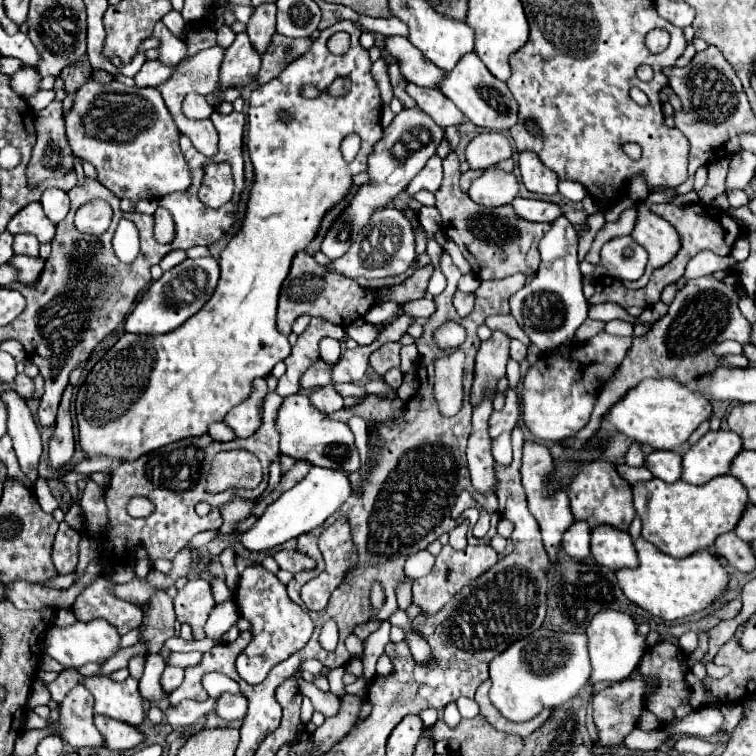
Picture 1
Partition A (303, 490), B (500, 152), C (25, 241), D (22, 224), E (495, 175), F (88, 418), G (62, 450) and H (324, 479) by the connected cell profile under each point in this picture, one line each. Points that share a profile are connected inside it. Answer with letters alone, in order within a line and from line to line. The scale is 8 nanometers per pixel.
A H
B
C
D
E
F
G

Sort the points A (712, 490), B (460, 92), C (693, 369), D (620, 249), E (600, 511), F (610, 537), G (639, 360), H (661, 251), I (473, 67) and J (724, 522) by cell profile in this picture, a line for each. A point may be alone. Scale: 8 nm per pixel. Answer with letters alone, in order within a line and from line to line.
A J
B I
C G
D
E
F
H

